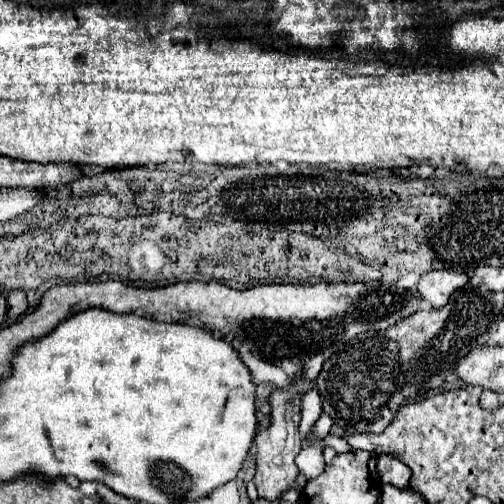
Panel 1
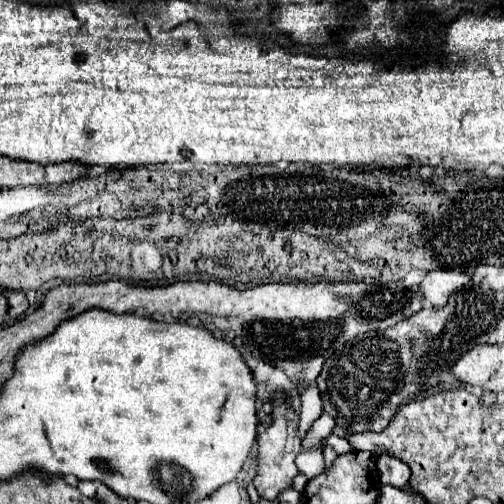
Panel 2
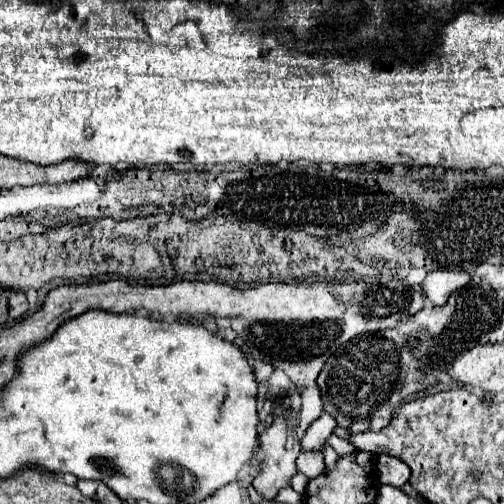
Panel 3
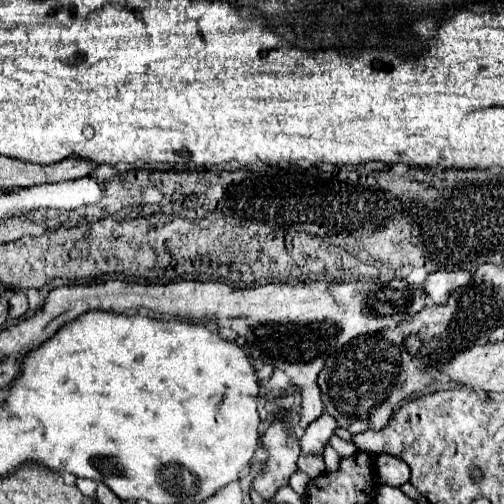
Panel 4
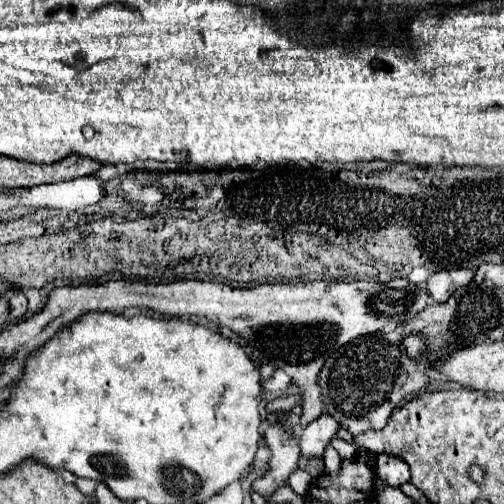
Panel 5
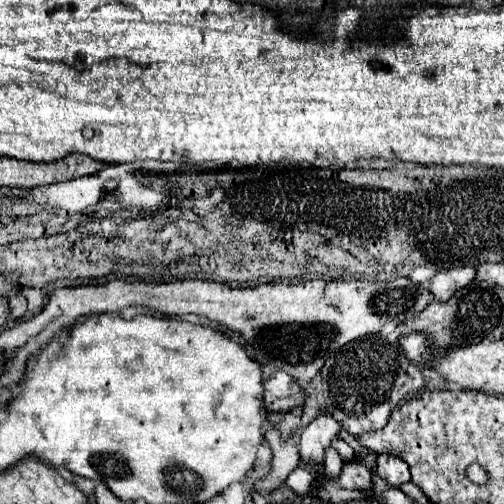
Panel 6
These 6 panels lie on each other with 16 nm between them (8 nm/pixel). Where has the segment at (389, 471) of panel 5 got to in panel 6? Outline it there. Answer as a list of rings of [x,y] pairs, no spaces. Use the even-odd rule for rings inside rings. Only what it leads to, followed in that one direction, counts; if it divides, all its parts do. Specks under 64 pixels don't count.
[[[388,454],[378,456],[376,472],[386,482],[390,482],[392,486],[400,486],[404,482],[410,482],[410,468],[408,468],[408,464],[402,458],[396,458],[396,456],[388,456]]]

